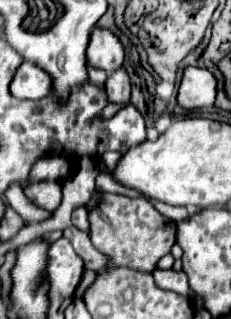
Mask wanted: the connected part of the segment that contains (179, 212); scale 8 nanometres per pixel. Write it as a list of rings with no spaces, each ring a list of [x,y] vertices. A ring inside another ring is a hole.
[[[152,200],[152,204],[158,208],[158,212],[160,212],[160,214],[164,214],[166,218],[170,218],[170,220],[174,220],[174,222],[178,222],[178,220],[188,220],[190,216],[194,216],[194,214],[196,214],[196,212],[194,212],[194,210],[190,210],[190,208],[168,206],[168,204],[160,204],[160,202],[154,202],[154,200]]]

